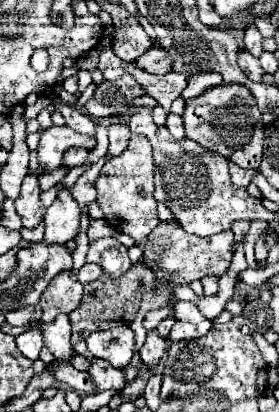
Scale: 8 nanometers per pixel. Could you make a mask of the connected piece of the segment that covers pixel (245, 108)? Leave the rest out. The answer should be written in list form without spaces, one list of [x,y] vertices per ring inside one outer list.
[[[221,84],[209,88],[201,96],[187,100],[183,112],[187,138],[199,142],[203,148],[225,156],[241,168],[259,168],[263,156],[263,120],[249,90],[241,84]]]

